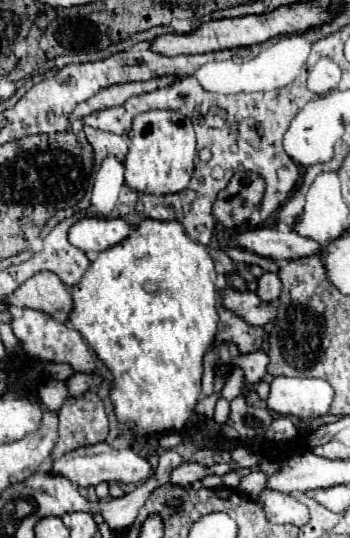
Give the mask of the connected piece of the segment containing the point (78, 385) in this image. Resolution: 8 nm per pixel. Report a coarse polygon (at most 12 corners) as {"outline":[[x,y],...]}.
{"outline":[[75,373],[67,381],[69,395],[95,385],[93,375]]}

